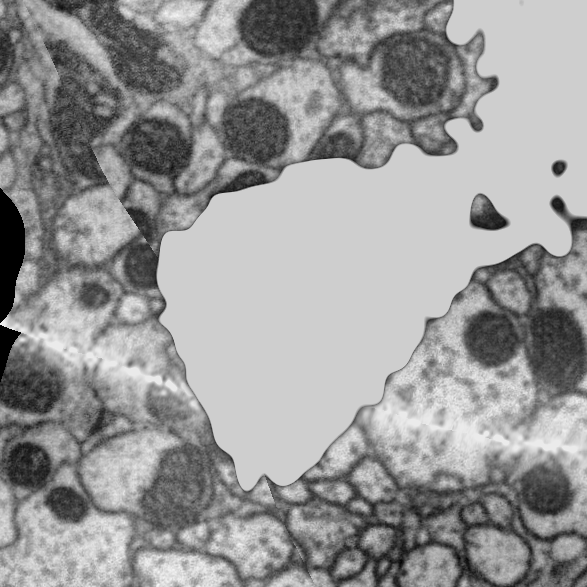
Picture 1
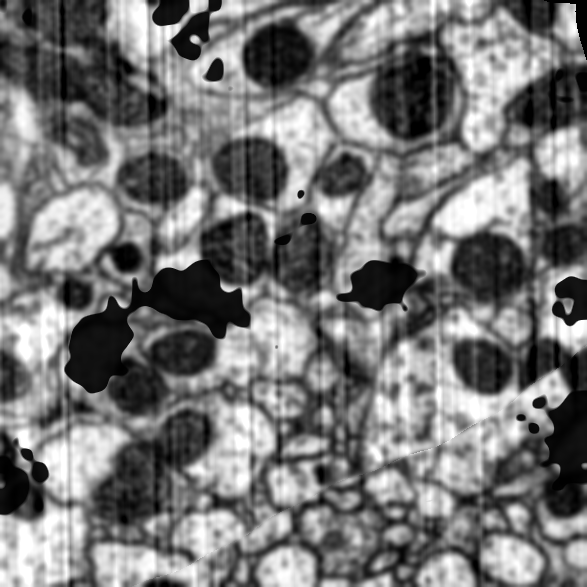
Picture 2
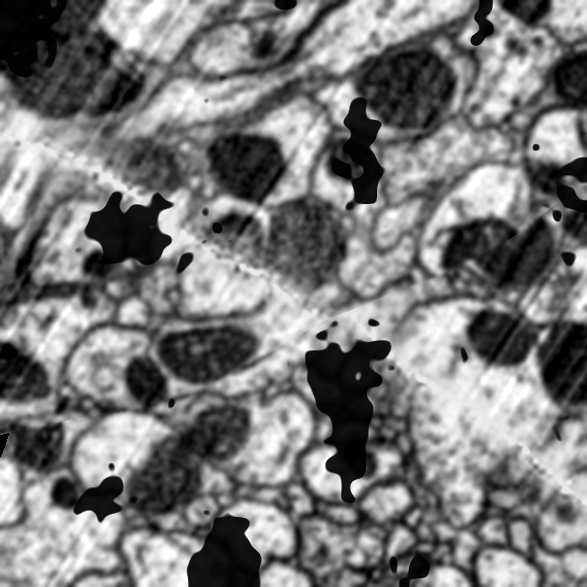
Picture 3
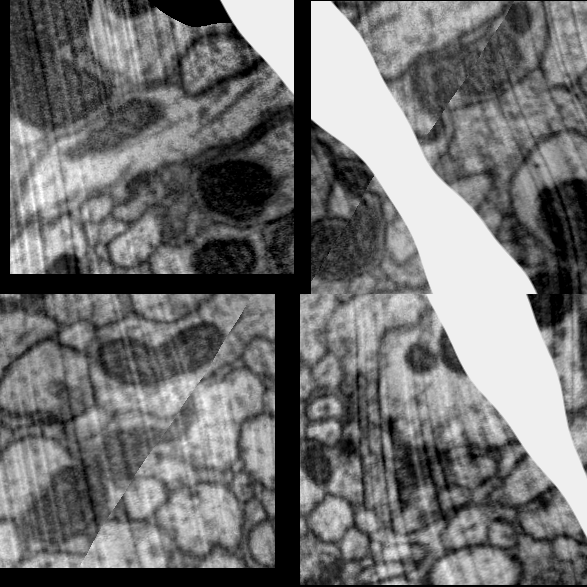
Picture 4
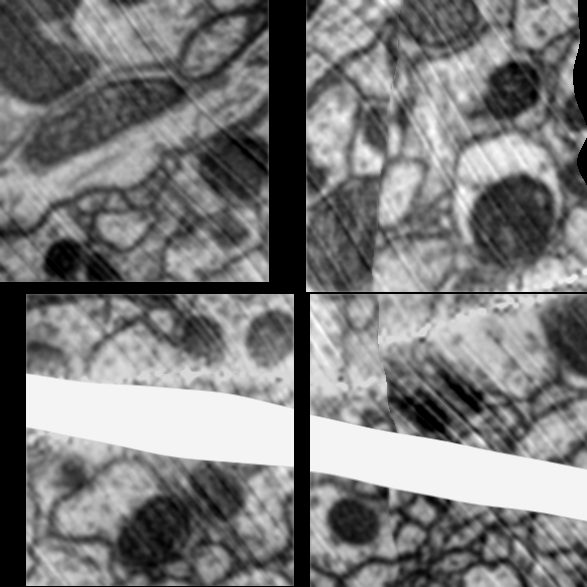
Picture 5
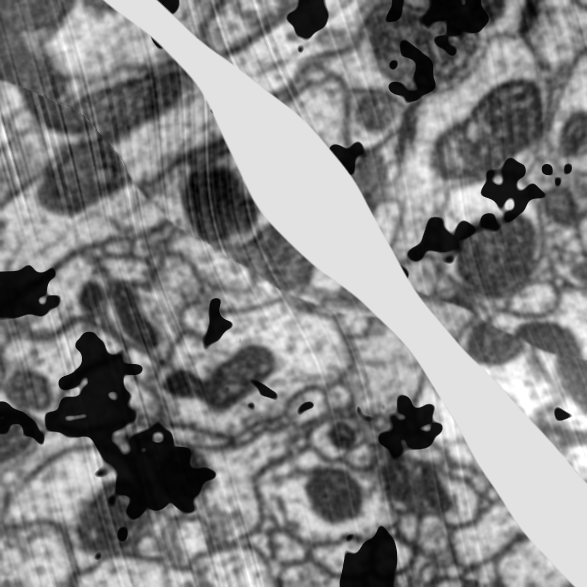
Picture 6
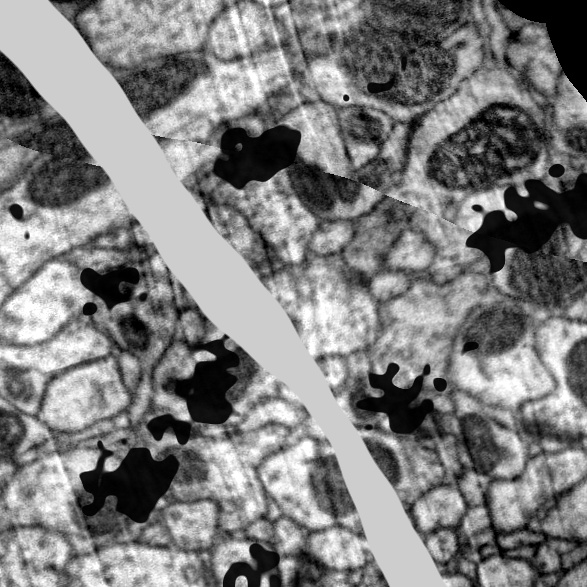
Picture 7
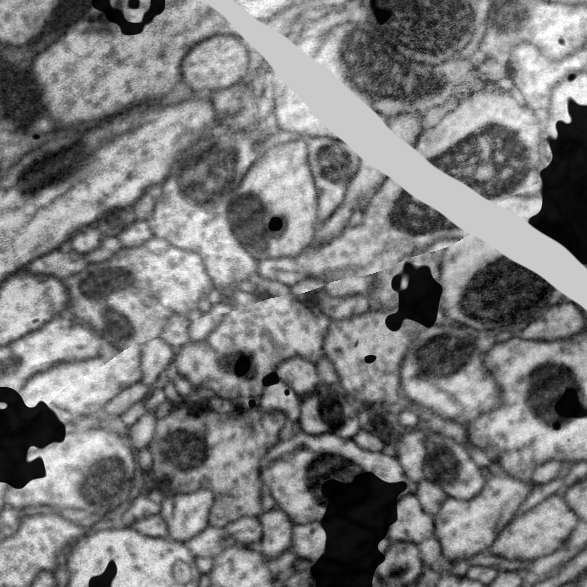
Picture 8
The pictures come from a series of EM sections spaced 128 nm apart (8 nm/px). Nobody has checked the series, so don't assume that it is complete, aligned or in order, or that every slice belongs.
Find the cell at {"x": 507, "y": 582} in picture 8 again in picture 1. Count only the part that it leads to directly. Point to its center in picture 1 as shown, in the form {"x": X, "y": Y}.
{"x": 499, "y": 510}

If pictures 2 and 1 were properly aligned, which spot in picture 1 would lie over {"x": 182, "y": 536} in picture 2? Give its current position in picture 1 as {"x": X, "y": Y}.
{"x": 220, "y": 544}

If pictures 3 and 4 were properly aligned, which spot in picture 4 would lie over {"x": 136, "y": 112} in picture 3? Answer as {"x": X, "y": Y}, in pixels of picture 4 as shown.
{"x": 127, "y": 127}

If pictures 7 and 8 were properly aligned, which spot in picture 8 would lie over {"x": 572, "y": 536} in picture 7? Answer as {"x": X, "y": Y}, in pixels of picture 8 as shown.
{"x": 529, "y": 558}

